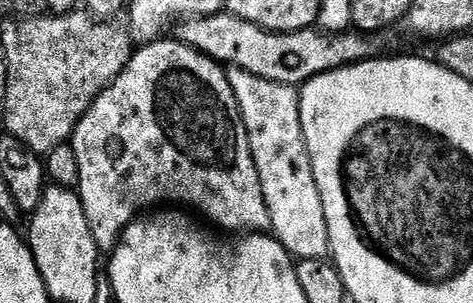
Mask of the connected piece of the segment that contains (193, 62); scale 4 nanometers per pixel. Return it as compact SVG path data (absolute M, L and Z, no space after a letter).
M160 38L142 45L132 55L123 73L89 106L89 110L81 118L81 122L71 135L69 143L77 154L77 167L81 169L81 178L77 189L81 198L81 206L85 208L85 219L89 221L89 230L93 234L93 242L97 242L100 253L110 254L114 252L127 227L140 214L146 213L156 206L182 206L184 209L194 210L204 221L212 220L212 222L207 222L227 234L263 234L270 229L269 206L265 206L265 194L261 190L261 178L257 174L253 154L249 150L247 131L239 113L237 98L227 81L227 72L224 65L210 60L204 52L198 52L189 46L185 46L180 40Z

